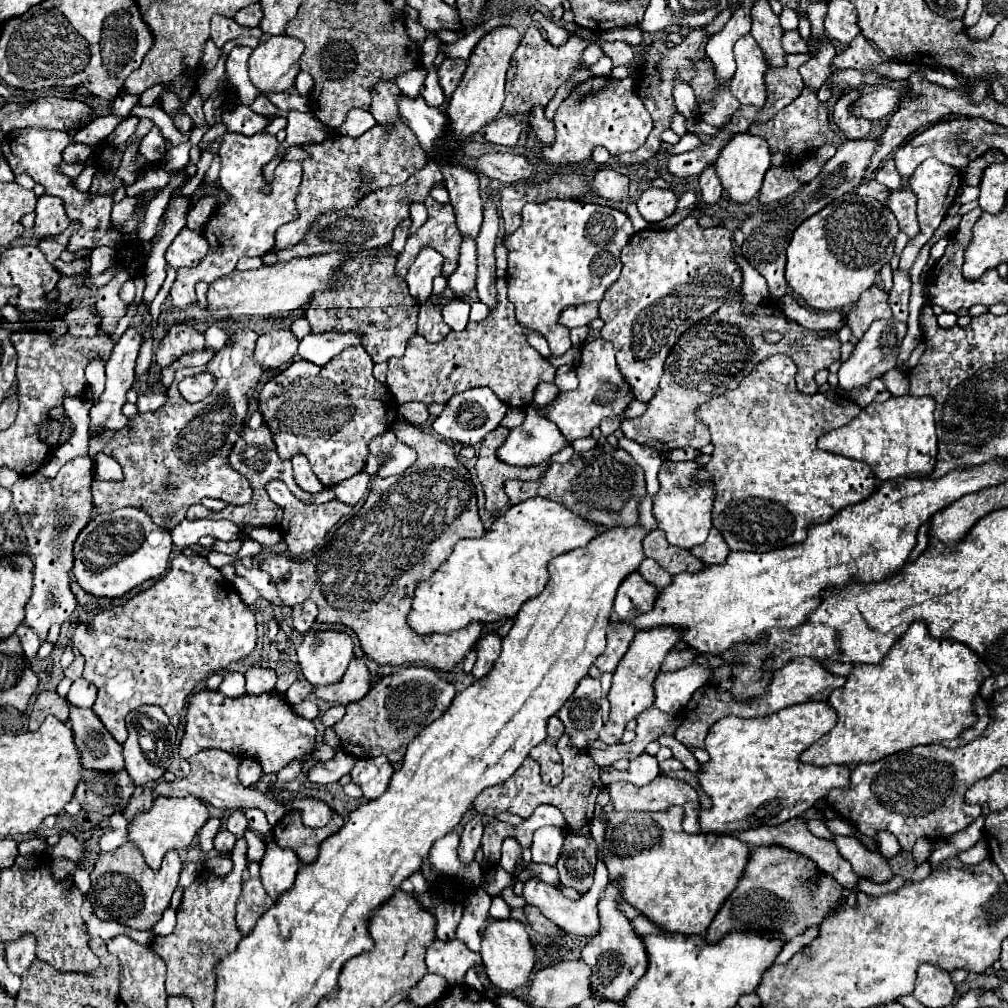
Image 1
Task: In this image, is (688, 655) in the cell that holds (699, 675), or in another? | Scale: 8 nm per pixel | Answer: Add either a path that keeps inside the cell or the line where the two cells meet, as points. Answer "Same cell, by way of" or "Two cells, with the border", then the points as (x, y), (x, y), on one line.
Two cells, with the border (661, 671), (663, 673), (668, 673), (671, 671), (676, 672), (676, 670), (681, 670), (682, 668), (689, 666), (691, 663), (696, 663)

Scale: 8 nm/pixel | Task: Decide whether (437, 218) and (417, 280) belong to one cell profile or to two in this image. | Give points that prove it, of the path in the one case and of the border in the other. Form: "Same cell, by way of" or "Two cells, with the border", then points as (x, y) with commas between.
Two cells, with the border (405, 279), (418, 252), (427, 246), (437, 249), (444, 258), (441, 276)

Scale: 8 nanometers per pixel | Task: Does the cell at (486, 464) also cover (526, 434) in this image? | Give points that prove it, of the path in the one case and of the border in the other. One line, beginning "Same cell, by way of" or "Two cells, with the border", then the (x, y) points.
Two cells, with the border (510, 430), (504, 445), (497, 449), (497, 459), (503, 460), (506, 464), (511, 464), (513, 467), (532, 467), (547, 461), (550, 462)

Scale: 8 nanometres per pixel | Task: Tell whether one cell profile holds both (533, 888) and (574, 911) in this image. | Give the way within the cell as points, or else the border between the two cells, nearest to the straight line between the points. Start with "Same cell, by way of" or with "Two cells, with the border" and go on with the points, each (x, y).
Same cell, by way of (534, 896)

